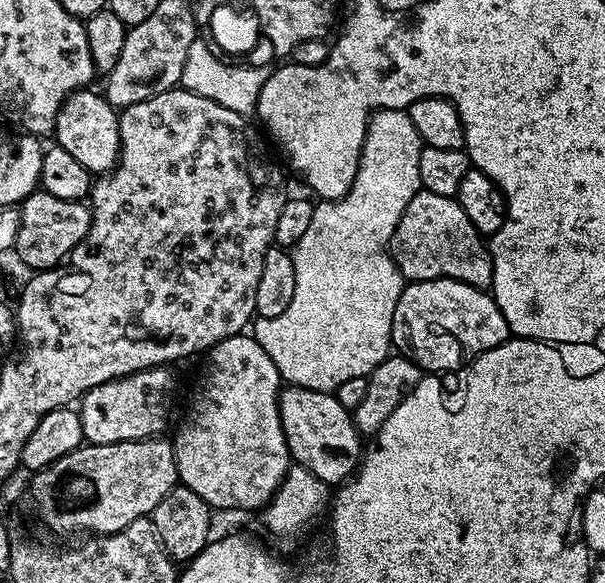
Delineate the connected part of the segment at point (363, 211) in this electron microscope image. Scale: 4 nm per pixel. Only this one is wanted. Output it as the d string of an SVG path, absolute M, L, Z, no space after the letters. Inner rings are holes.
M375 109L370 116L370 121L366 124L362 148L358 156L358 171L352 180L352 188L348 188L346 195L337 198L334 202L322 200L315 205L308 229L305 230L304 236L300 236L300 240L292 248L294 267L296 268L296 292L292 296L292 304L288 304L288 309L285 312L280 312L280 316L255 317L252 322L252 337L260 344L260 348L264 348L264 352L268 352L272 364L276 364L278 377L283 383L308 388L309 390L334 392L337 391L340 384L344 384L344 380L352 380L352 376L366 378L383 360L391 357L392 316L396 312L396 304L402 295L404 279L389 251L390 241L394 239L396 224L400 220L400 216L404 216L404 208L408 208L408 200L412 200L412 196L416 196L422 189L420 152L423 145L423 140L416 132L416 127L412 124L410 115L406 110Z

